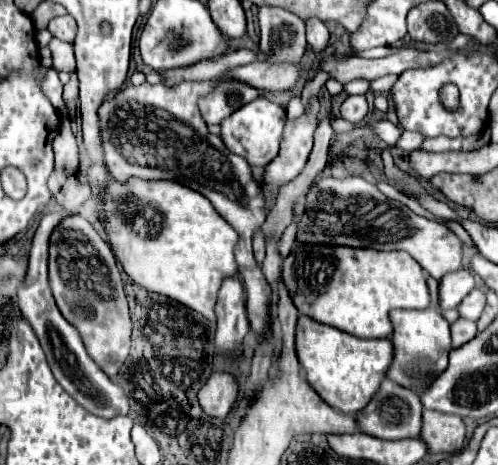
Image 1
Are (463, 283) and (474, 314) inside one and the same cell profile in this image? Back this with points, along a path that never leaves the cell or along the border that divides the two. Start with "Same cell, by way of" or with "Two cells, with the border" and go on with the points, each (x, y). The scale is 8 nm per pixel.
Two cells, with the border (457, 308), (458, 305), (461, 305), (462, 301), (477, 286)

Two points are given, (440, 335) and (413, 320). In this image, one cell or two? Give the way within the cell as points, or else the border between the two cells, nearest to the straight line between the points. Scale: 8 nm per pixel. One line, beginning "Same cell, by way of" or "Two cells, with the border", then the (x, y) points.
Same cell, by way of (427, 328)

